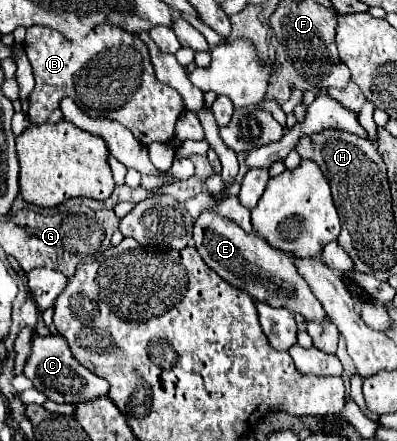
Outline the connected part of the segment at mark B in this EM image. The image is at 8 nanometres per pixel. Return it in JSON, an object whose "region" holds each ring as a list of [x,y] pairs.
{"region":[[[102,25],[94,27],[84,39],[70,41],[66,39],[60,31],[54,31],[50,27],[28,27],[26,31],[26,41],[24,41],[24,51],[30,59],[36,87],[30,93],[30,111],[28,119],[32,123],[58,123],[64,119],[60,110],[60,101],[62,97],[72,97],[78,107],[82,107],[90,117],[108,117],[124,127],[128,127],[134,137],[142,145],[150,145],[154,141],[168,143],[174,137],[174,125],[178,117],[186,111],[186,105],[182,103],[182,97],[178,91],[174,91],[170,85],[160,83],[154,77],[154,69],[150,63],[150,55],[146,45],[138,39],[138,35],[130,35],[118,27]]]}

